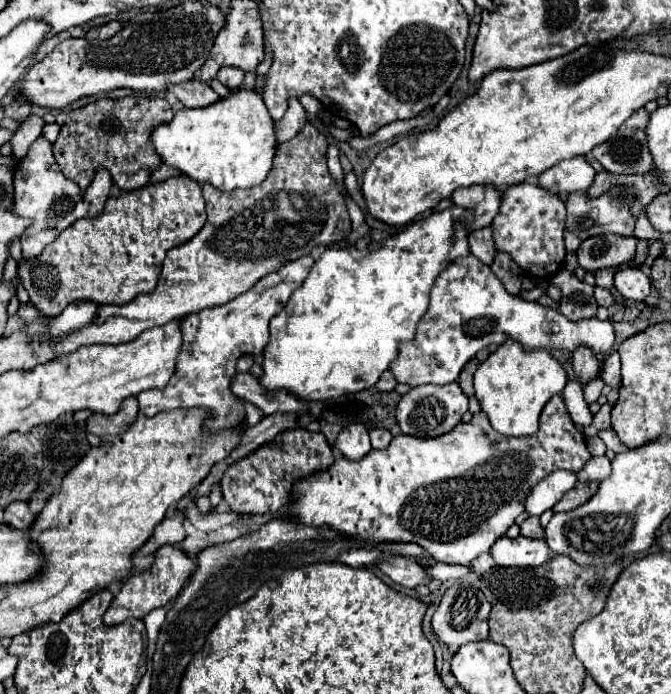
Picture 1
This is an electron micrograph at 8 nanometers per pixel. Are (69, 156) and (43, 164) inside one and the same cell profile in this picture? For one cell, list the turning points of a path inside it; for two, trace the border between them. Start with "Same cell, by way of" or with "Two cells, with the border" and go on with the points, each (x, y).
Two cells, with the border (52, 144), (54, 160), (59, 164), (63, 175), (80, 187), (81, 193), (85, 193), (85, 189), (92, 183), (98, 170), (107, 170)

